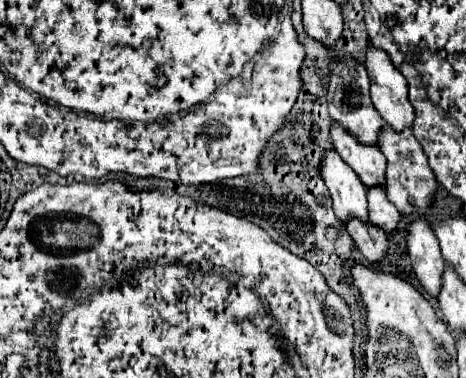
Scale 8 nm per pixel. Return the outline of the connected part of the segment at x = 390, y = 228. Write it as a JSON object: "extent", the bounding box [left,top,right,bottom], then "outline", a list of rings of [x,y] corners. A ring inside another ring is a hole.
{"extent":[367,188,401,234],"outline":[[[369,188],[367,200],[369,200],[369,220],[371,220],[371,224],[383,228],[385,234],[395,232],[401,216],[399,216],[397,208],[387,200],[385,190],[383,188]]]}

